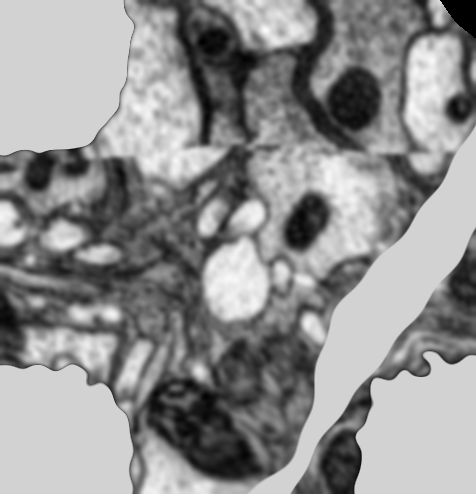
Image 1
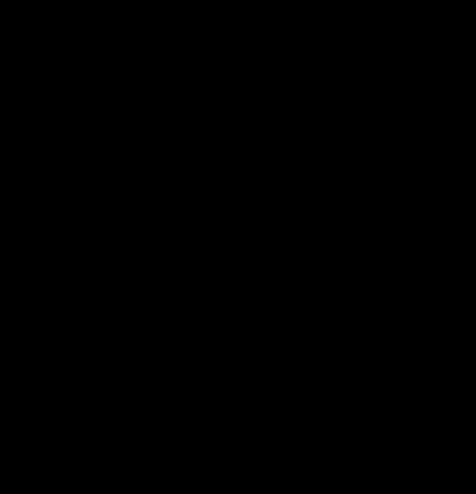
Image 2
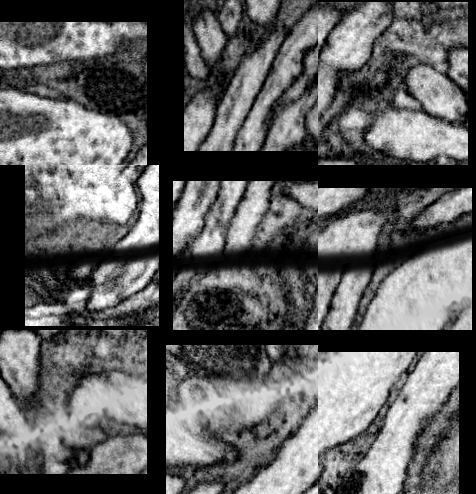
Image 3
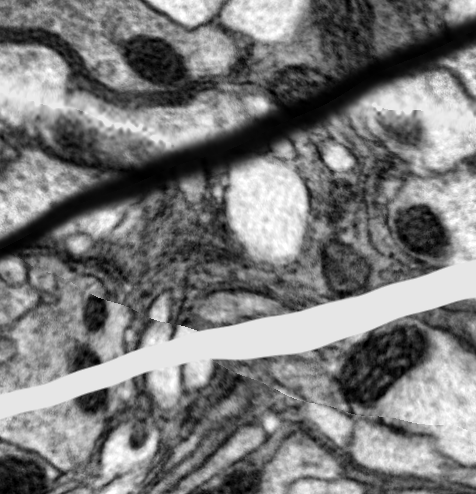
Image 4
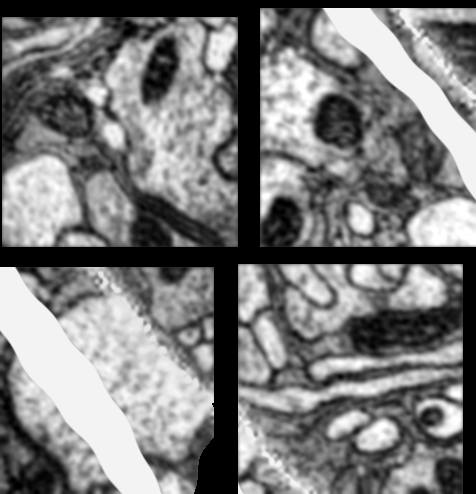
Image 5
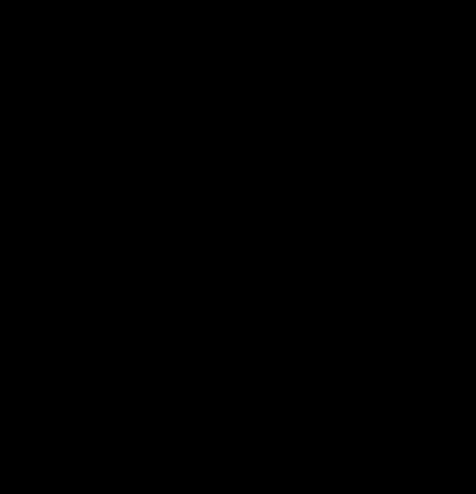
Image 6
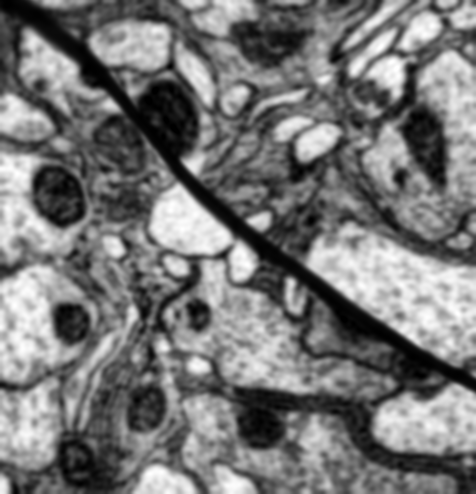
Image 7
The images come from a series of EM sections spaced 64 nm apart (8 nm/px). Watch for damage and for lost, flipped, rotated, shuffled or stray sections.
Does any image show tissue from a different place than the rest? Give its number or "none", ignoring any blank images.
3

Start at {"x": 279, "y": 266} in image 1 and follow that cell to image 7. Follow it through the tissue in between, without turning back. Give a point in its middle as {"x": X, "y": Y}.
{"x": 176, "y": 266}

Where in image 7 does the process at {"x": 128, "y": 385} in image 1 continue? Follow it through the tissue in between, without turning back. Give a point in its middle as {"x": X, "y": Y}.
{"x": 204, "y": 83}

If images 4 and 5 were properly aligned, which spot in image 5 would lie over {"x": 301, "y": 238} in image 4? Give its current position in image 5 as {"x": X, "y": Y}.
{"x": 441, "y": 199}

